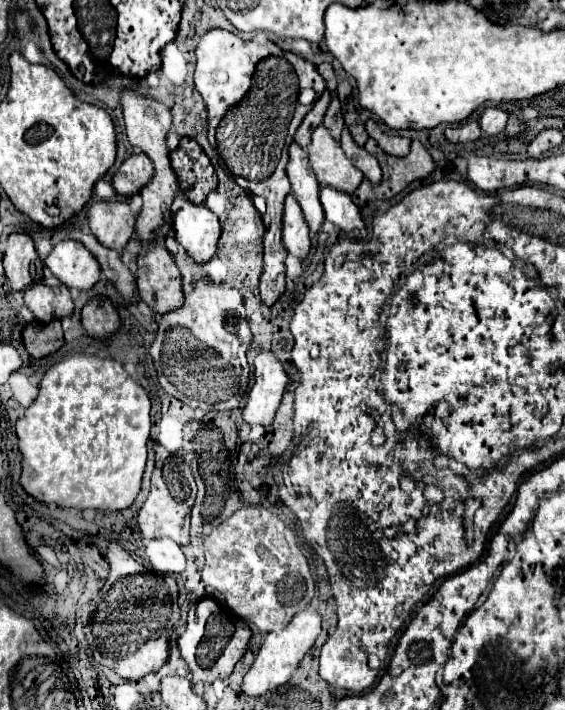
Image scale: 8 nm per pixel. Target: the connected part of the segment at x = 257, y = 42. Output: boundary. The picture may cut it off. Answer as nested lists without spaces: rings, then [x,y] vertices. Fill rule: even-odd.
[[[212,29],[208,31],[196,49],[196,73],[194,73],[194,83],[198,91],[212,91],[212,81],[214,79],[224,79],[224,71],[252,71],[260,59],[266,59],[268,55],[276,55],[276,45],[268,41],[264,33],[258,33],[254,41],[244,41],[224,29]]]

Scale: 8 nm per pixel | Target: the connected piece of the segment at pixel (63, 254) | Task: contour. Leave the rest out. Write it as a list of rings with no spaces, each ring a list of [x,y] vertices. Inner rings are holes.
[[[72,239],[60,241],[44,263],[66,287],[74,287],[78,291],[88,291],[100,279],[100,265],[96,257]]]

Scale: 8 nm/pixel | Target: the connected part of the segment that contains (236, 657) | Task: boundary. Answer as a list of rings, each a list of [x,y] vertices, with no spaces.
[[[214,599],[198,601],[188,615],[184,635],[178,639],[180,655],[188,663],[192,673],[192,683],[212,683],[216,679],[226,679],[234,671],[234,665],[244,657],[250,637],[252,631],[248,629],[248,625],[222,609]]]

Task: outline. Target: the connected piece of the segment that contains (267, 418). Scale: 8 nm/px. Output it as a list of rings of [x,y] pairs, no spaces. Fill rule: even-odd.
[[[260,353],[254,361],[254,367],[256,383],[248,393],[248,403],[242,411],[242,417],[248,425],[268,427],[274,421],[284,387],[290,379],[274,353]]]

